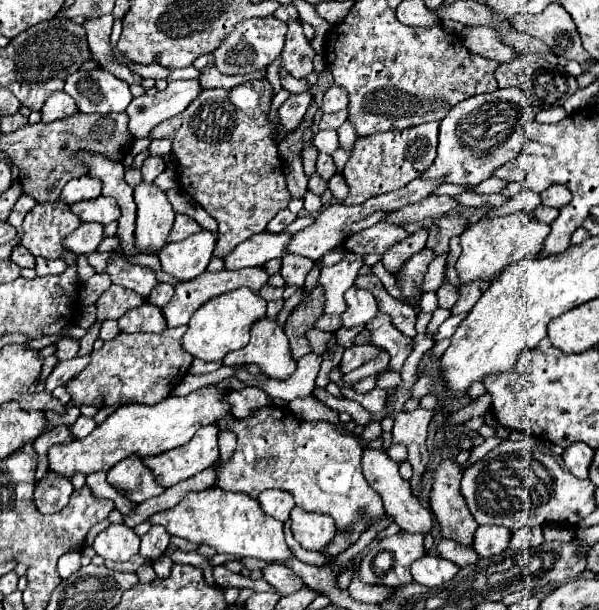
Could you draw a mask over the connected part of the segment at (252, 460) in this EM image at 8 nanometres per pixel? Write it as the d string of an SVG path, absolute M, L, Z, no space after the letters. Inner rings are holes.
M272 404L258 408L252 416L242 420L228 416L226 420L218 420L216 426L234 432L238 446L228 462L214 462L216 480L212 486L246 492L252 498L266 488L286 490L294 496L296 506L332 516L340 530L348 530L348 526L360 518L360 508L366 508L370 518L382 518L386 514L378 492L372 490L362 474L362 446L354 436L342 434L332 422L304 422L290 410L280 410L280 406Z

